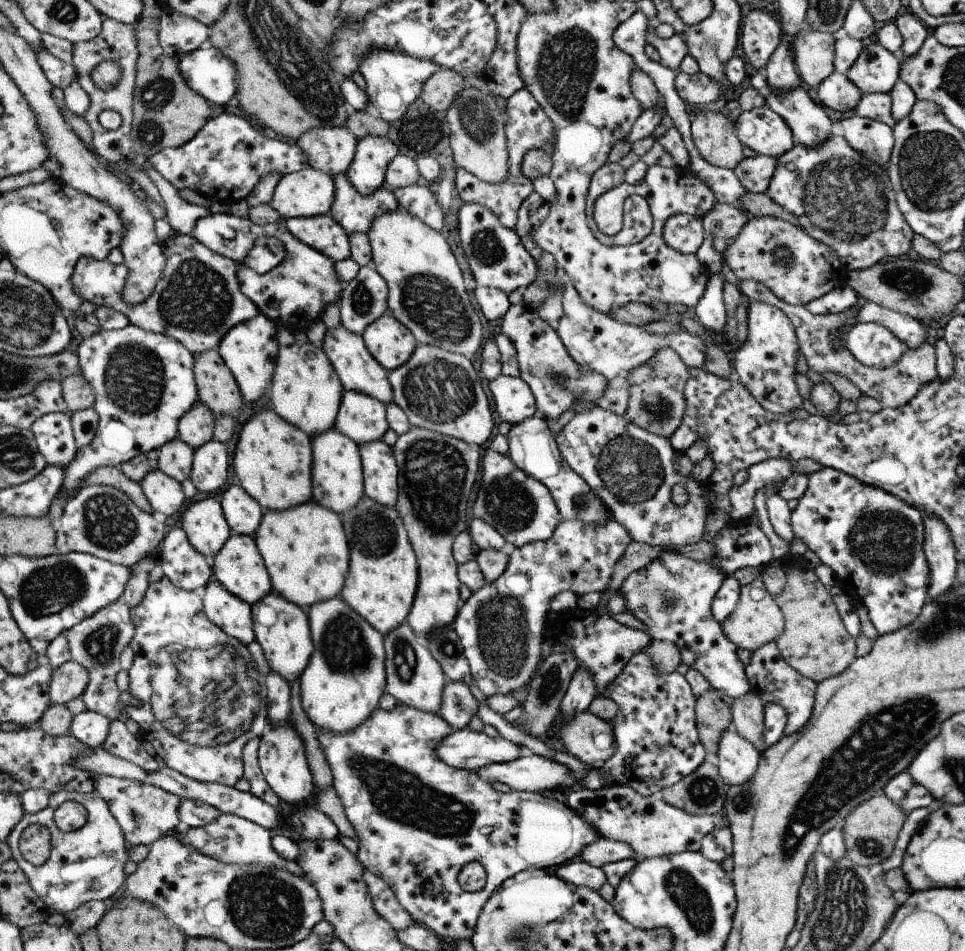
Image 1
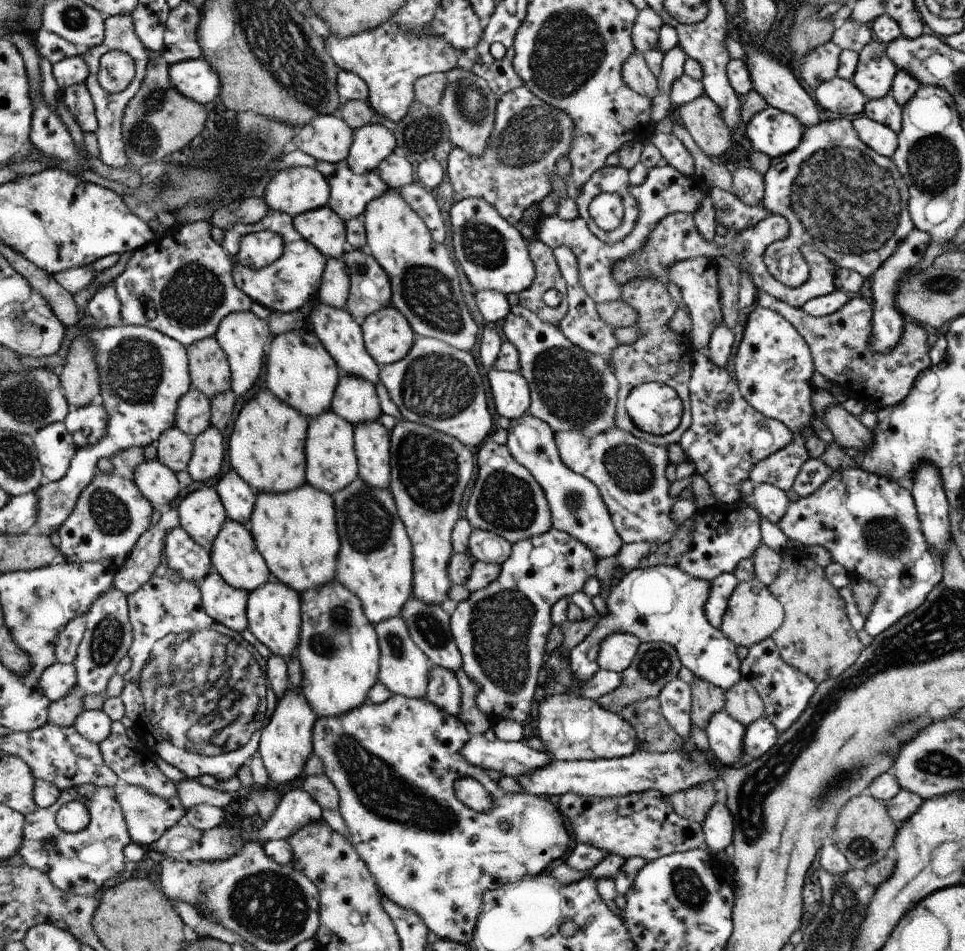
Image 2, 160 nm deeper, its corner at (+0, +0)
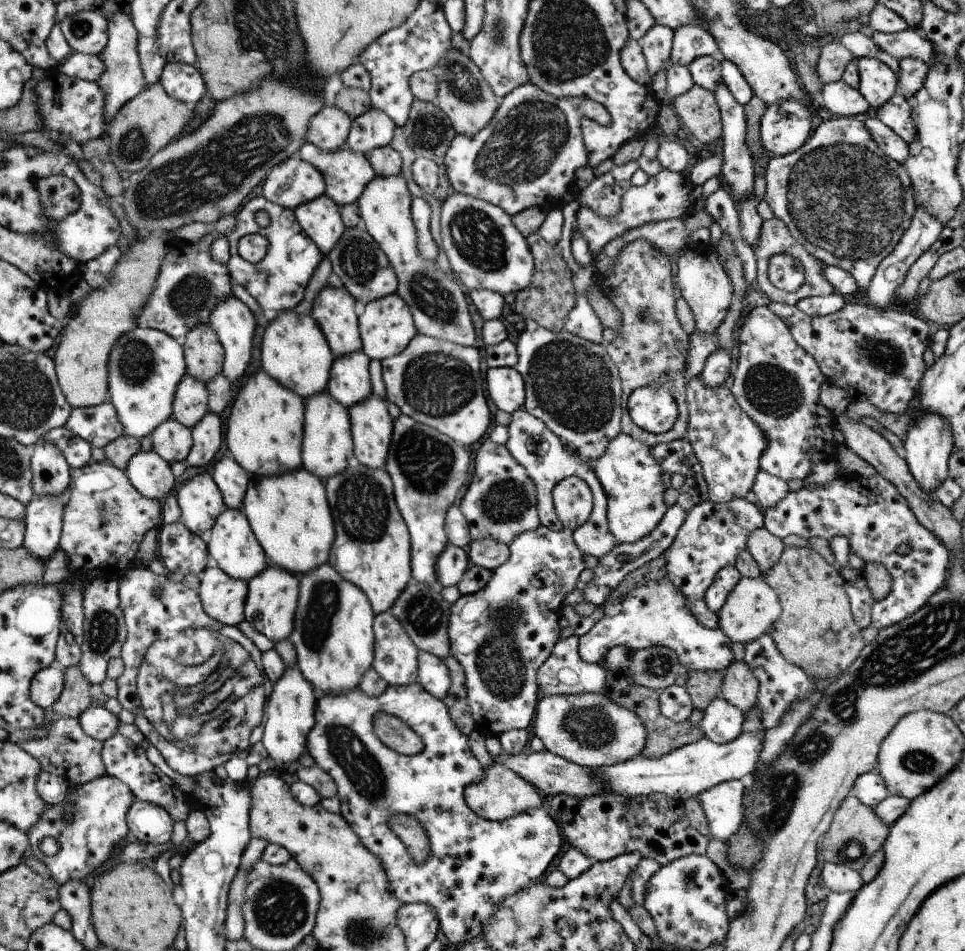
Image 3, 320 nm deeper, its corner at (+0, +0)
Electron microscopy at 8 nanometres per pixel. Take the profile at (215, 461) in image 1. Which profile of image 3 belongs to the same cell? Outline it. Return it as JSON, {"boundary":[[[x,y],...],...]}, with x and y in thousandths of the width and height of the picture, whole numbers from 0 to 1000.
{"boundary":[[[217,433],[198,451],[200,456],[200,472],[193,482],[196,491],[213,490],[222,484],[230,465],[230,442],[226,435]]]}

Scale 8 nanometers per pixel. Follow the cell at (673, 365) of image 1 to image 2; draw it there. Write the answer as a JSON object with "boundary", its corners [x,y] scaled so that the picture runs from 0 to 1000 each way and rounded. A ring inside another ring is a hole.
{"boundary":[[[676,289],[667,290],[667,292],[657,292],[645,304],[646,318],[652,319],[653,322],[661,328],[661,355],[653,363],[642,363],[636,368],[635,375],[631,379],[634,389],[638,392],[639,399],[642,400],[641,425],[639,427],[638,449],[641,452],[652,453],[660,461],[680,467],[681,469],[690,469],[706,465],[706,461],[714,453],[718,447],[717,437],[717,421],[714,420],[714,402],[717,400],[718,380],[721,367],[717,364],[715,354],[702,352],[693,345],[701,329],[701,318],[696,315],[696,311],[692,309],[690,299],[686,299],[684,293],[678,292]],[[684,402],[690,406],[694,406],[705,419],[709,432],[705,447],[693,456],[685,458],[670,456],[662,453],[653,442],[651,433],[649,433],[648,423],[651,414],[667,403]]]}

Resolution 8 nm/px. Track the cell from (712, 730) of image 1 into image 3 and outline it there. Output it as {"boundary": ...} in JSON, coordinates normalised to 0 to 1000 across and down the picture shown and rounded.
{"boundary":[[[714,706],[709,722],[715,730],[719,746],[730,748],[740,734],[747,731],[750,711],[749,707]]]}

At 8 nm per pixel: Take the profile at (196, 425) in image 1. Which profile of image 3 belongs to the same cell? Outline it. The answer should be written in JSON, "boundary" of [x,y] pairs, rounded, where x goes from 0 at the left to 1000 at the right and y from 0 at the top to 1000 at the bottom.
{"boundary":[[[195,391],[183,408],[179,440],[197,452],[217,434],[212,403]]]}

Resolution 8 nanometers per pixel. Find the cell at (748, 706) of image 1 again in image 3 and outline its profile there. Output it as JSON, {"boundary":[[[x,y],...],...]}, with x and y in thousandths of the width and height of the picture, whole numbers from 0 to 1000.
{"boundary":[[[761,695],[749,712],[747,733],[771,752],[785,738],[787,717],[770,695]]]}

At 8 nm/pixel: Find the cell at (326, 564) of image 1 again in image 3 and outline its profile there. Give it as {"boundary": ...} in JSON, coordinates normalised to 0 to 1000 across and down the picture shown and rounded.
{"boundary":[[[315,492],[286,503],[262,503],[251,535],[262,562],[284,596],[313,606],[341,592],[346,572],[346,547],[336,509]]]}

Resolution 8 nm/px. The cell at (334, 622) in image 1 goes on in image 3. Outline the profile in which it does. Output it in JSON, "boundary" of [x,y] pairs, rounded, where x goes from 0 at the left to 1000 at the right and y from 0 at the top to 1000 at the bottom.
{"boundary":[[[342,592],[325,597],[311,607],[312,631],[308,637],[307,660],[298,672],[308,687],[307,700],[331,729],[359,730],[374,720],[374,714],[385,702],[390,692],[391,673],[390,665],[387,664],[390,647],[385,635],[373,617],[360,612]]]}

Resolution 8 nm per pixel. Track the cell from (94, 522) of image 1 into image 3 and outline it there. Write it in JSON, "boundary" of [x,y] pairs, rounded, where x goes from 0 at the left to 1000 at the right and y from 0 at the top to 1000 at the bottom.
{"boundary":[[[95,486],[78,493],[75,509],[70,514],[70,528],[66,540],[66,556],[63,558],[61,576],[68,581],[72,599],[81,610],[109,608],[123,611],[135,598],[151,559],[166,551],[169,534],[166,527],[151,524],[134,507],[133,501],[122,491],[109,486]]]}

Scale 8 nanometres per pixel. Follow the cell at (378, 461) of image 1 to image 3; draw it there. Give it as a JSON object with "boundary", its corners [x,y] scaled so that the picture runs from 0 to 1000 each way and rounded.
{"boundary":[[[385,416],[363,429],[366,444],[367,479],[385,494],[399,492],[406,471],[406,440],[396,419]]]}

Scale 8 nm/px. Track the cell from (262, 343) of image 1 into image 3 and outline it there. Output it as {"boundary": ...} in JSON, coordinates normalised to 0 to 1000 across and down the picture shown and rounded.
{"boundary":[[[230,313],[216,342],[225,349],[231,362],[233,383],[230,392],[241,403],[253,393],[261,376],[261,358],[265,347],[263,332],[247,313]]]}

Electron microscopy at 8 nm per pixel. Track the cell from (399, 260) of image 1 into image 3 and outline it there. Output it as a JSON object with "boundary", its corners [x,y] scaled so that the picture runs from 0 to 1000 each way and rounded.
{"boundary":[[[418,184],[394,187],[391,185],[370,212],[375,234],[392,259],[403,271],[407,284],[415,294],[411,309],[424,320],[431,341],[432,350],[481,365],[489,365],[493,351],[489,345],[489,334],[485,330],[485,318],[481,307],[473,297],[468,297],[460,286],[437,269],[434,260],[434,243],[428,231],[427,211]]]}

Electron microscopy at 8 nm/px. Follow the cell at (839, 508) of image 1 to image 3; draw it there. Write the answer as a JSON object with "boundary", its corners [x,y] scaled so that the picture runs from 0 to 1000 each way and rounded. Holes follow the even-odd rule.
{"boundary":[[[912,498],[908,501],[897,502],[868,502],[858,509],[852,511],[833,511],[827,517],[818,517],[817,522],[804,530],[802,534],[796,534],[792,537],[792,555],[804,566],[812,567],[823,562],[838,568],[839,566],[853,566],[864,568],[866,564],[879,564],[877,568],[880,572],[880,583],[887,583],[895,589],[896,593],[914,593],[924,608],[924,620],[922,625],[915,631],[907,633],[904,640],[905,659],[909,661],[920,660],[934,655],[937,650],[941,650],[943,646],[948,646],[960,633],[966,625],[977,618],[981,610],[980,600],[983,598],[983,580],[980,574],[954,553],[949,543],[941,532],[941,526],[931,517],[931,513],[920,507]],[[934,572],[942,572],[943,580],[940,583],[932,583],[930,576]]]}

